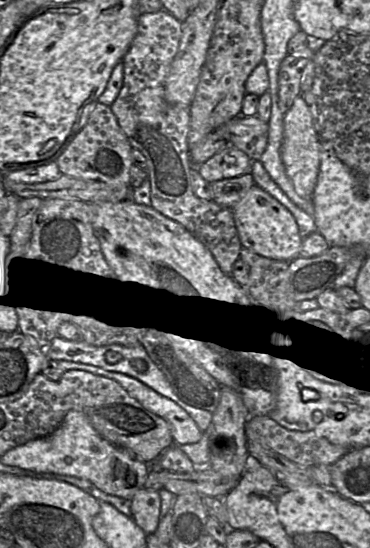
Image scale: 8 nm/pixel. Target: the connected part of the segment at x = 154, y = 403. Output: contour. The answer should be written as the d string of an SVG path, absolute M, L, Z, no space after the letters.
M86 363L75 365L75 369L85 370L118 382L131 397L168 423L174 444L193 444L201 439L203 432L183 408L139 380L117 371Z

